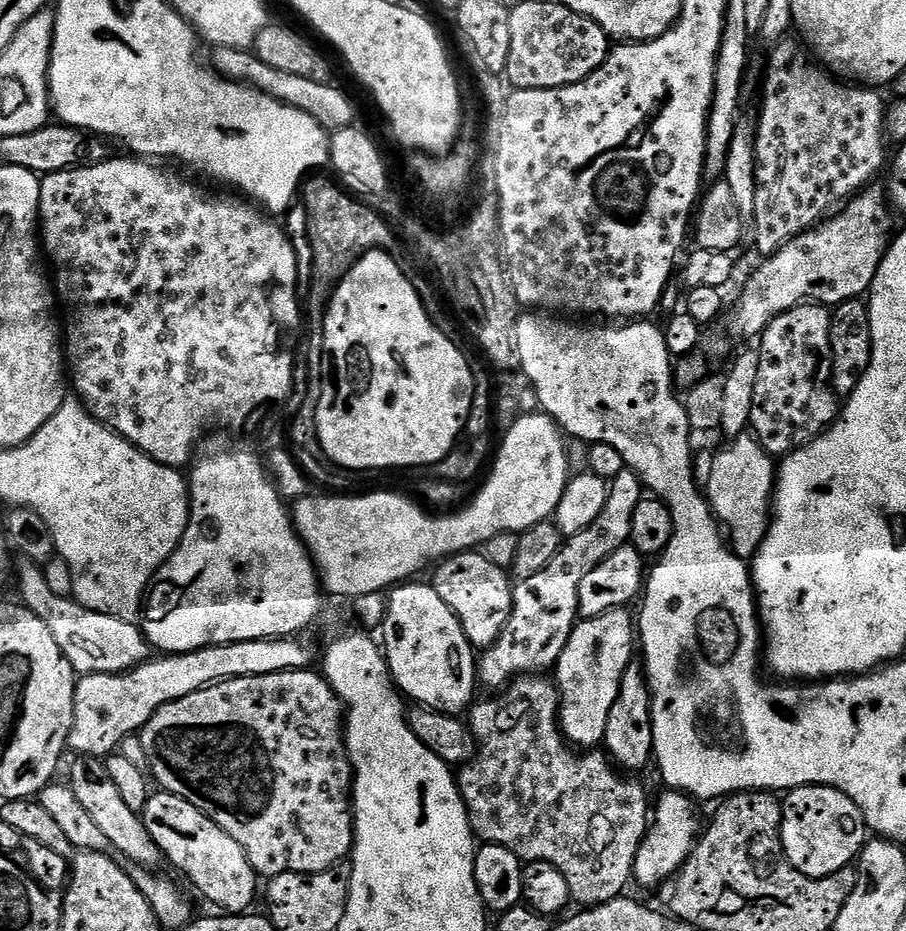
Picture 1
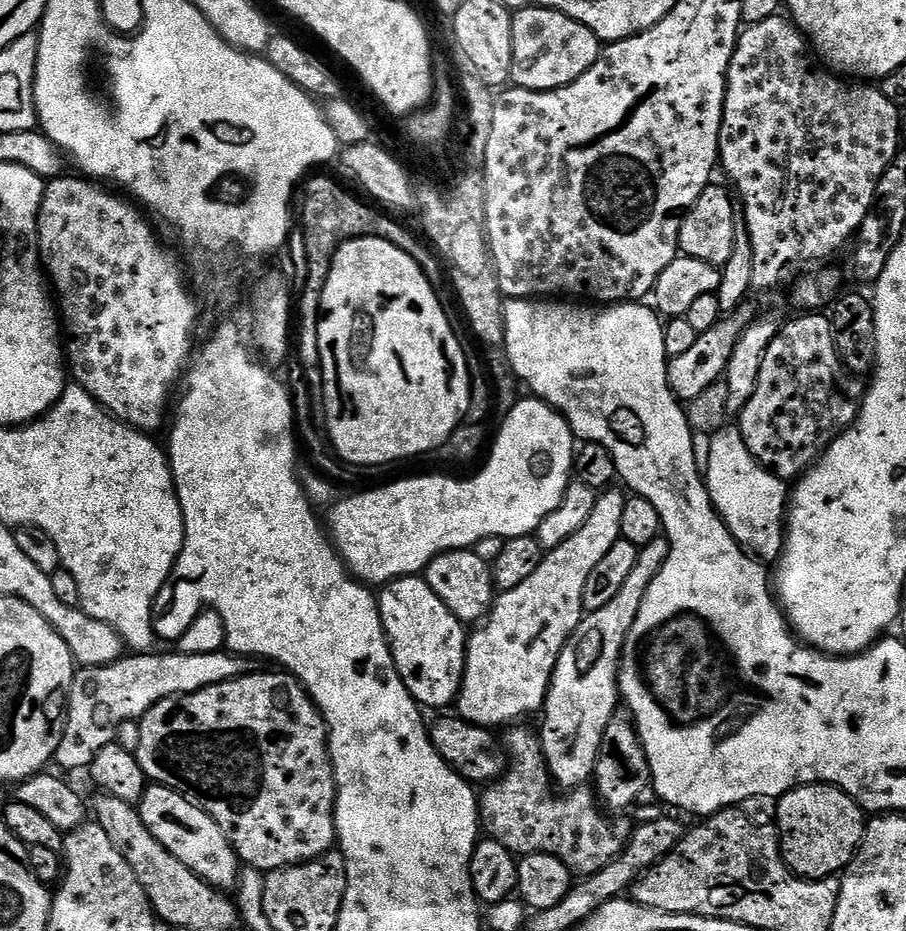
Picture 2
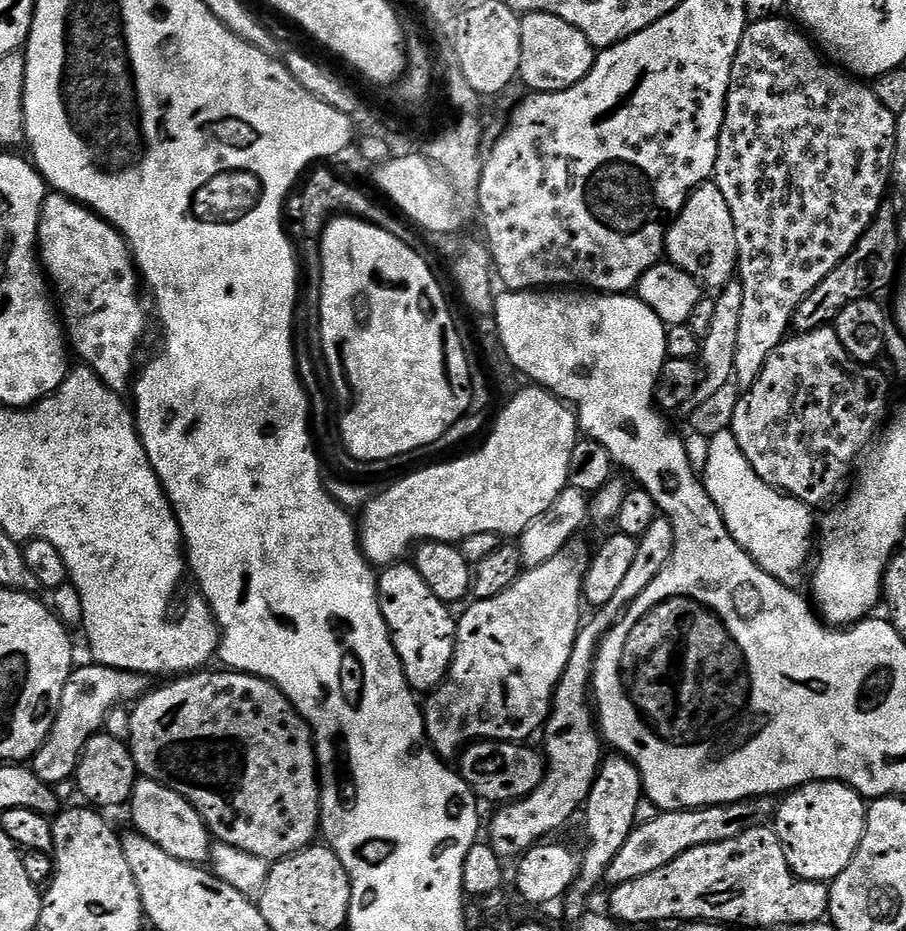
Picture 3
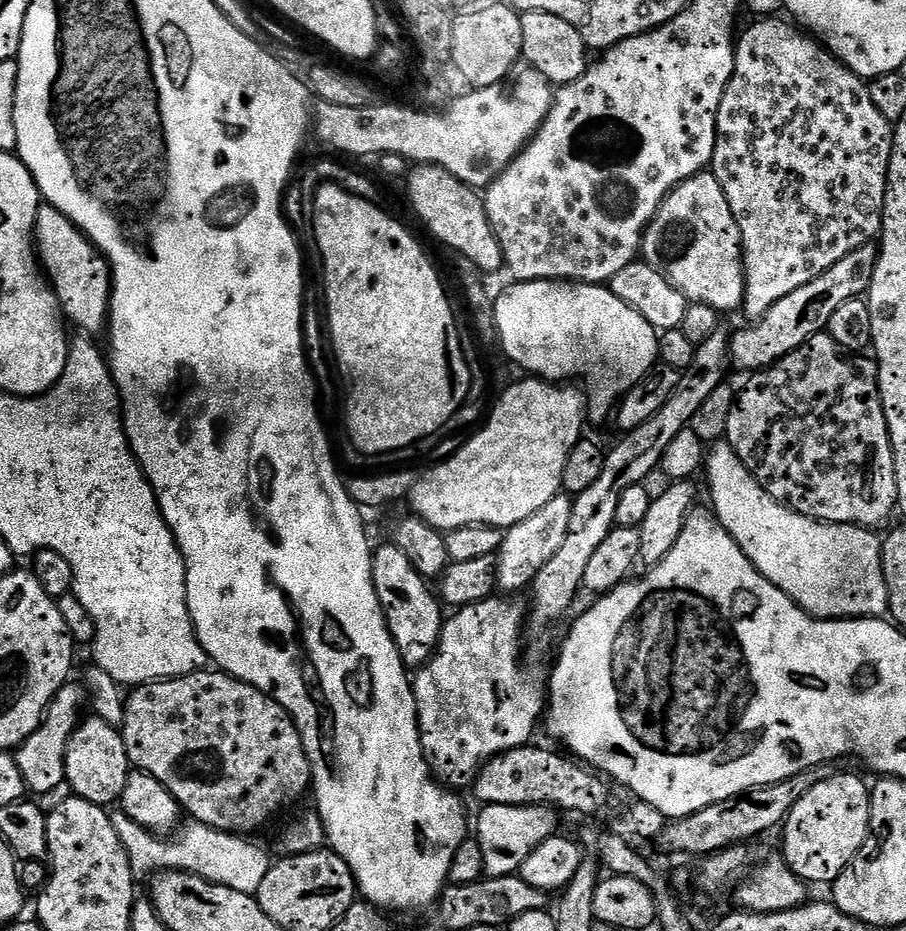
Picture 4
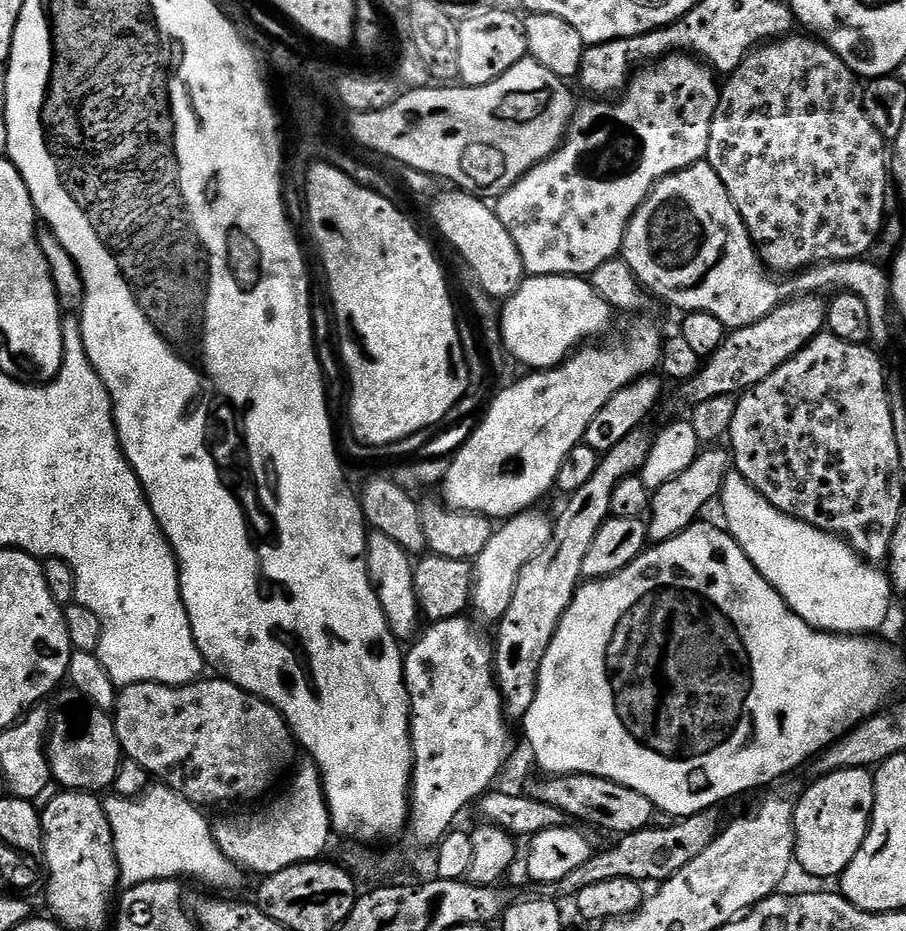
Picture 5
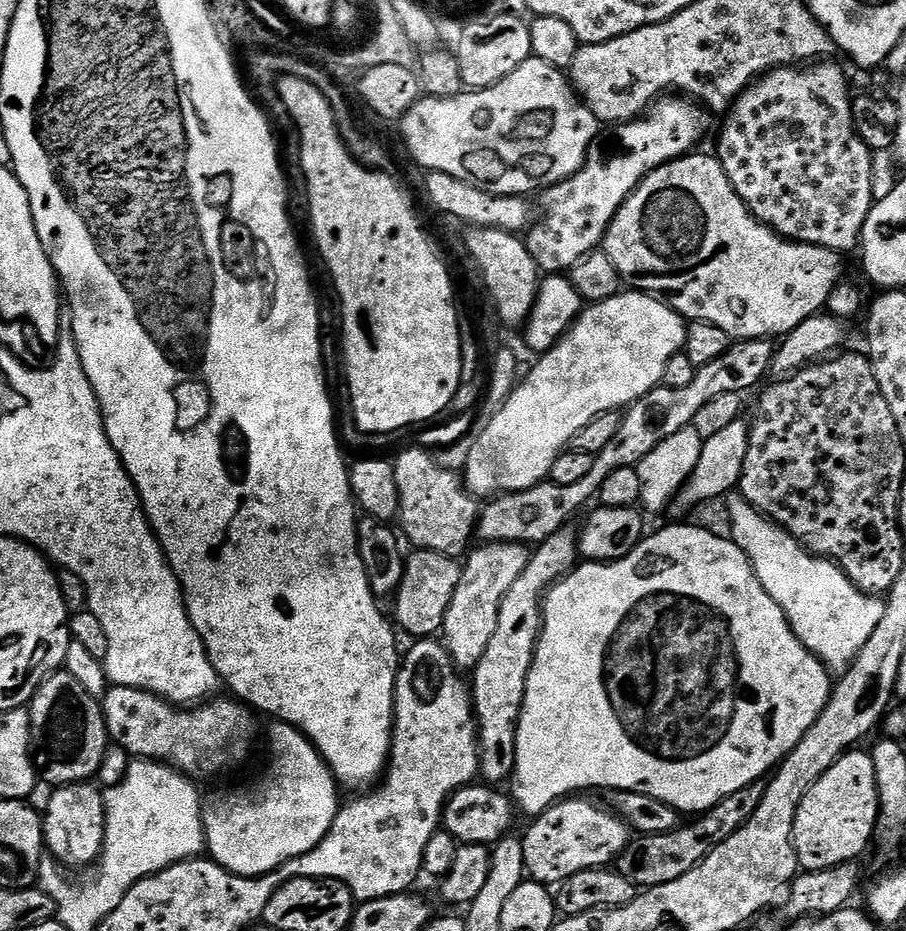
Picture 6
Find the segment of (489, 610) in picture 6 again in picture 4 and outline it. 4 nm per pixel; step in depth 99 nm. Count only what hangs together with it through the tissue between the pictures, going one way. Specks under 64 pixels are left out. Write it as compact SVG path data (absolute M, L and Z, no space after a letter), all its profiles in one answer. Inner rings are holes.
M557 494L550 498L550 502L546 502L546 506L530 514L530 518L505 531L496 561L496 583L501 593L520 594L523 588L525 591L538 574L538 570L542 570L542 566L546 566L546 562L550 562L550 558L558 554L562 541L566 539L566 530L570 530L572 502L571 495Z

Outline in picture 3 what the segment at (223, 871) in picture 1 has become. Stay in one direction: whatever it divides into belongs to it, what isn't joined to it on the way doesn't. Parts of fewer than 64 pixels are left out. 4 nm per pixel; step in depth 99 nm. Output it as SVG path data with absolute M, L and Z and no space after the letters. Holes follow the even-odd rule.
M147 778L137 779L130 809L132 808L132 820L135 831L141 836L150 838L166 854L178 858L187 864L199 864L201 866L209 863L214 847L214 837L208 830L208 825L204 823L198 809L192 805L182 794L170 790L164 784L159 784L157 780Z

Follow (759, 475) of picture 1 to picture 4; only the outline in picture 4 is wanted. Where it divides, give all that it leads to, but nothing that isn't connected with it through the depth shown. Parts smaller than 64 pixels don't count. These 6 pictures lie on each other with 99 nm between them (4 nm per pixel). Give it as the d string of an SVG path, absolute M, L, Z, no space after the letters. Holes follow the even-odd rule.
M717 442L707 449L706 472L708 468L708 492L712 495L711 511L714 513L720 525L729 532L738 542L738 546L746 554L746 558L758 571L768 579L771 584L778 586L787 596L796 603L803 612L809 612L817 620L851 620L853 618L884 618L888 616L888 595L886 594L886 578L882 578L882 550L880 549L881 537L875 531L860 527L859 524L826 524L818 520L812 520L809 516L803 516L787 508L782 502L770 498L766 490L752 477L750 470L734 454L734 450L726 442Z

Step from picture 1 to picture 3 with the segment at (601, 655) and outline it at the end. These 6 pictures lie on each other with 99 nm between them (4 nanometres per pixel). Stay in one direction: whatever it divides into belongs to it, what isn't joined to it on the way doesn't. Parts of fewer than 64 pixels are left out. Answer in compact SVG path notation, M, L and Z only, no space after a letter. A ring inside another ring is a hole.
M662 514L657 515L656 521L651 523L646 529L646 534L642 534L636 541L636 549L634 550L634 563L631 564L629 572L625 575L624 581L618 585L618 591L614 593L614 598L610 598L610 602L606 602L601 608L595 609L591 614L592 617L583 621L578 638L574 642L574 650L570 650L570 662L566 662L566 670L562 674L562 678L558 682L556 692L552 695L552 710L548 714L546 727L543 729L544 748L543 755L546 757L546 771L544 781L541 782L530 795L525 796L523 800L509 803L507 806L501 807L500 812L492 820L492 825L487 825L486 840L492 845L492 849L502 858L519 857L528 851L535 844L541 843L551 832L556 832L572 815L579 813L583 809L584 804L588 800L590 790L596 781L596 775L600 769L600 761L602 759L602 737L598 727L597 717L594 715L594 704L590 699L590 689L592 687L592 671L596 665L596 653L600 651L600 643L604 641L610 629L614 627L617 620L628 611L629 606L638 598L638 594L642 594L642 590L646 590L646 586L650 586L650 582L654 582L654 578L658 578L658 574L662 574L662 570L666 570L666 566L672 557L674 550L674 530L672 523Z

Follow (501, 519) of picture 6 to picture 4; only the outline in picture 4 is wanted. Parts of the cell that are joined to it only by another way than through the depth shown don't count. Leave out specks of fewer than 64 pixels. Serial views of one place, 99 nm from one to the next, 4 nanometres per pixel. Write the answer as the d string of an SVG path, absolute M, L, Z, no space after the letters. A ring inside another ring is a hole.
M875 243L863 244L858 250L846 254L842 262L834 262L826 274L814 278L814 282L806 282L806 286L798 286L794 294L786 294L786 298L778 298L770 310L760 320L751 321L749 328L740 328L730 336L730 360L744 371L744 374L755 374L777 364L786 354L798 350L810 338L825 331L833 316L844 303L859 300L870 286L870 278L874 278L874 266L878 248Z

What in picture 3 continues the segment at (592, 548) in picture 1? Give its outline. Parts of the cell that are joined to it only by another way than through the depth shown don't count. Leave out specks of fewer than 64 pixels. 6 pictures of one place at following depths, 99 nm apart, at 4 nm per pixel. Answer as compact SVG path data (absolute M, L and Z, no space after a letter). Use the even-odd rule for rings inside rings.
M583 538L571 540L566 547L558 550L558 554L554 554L554 558L550 558L550 562L542 562L542 566L529 568L521 572L520 577L509 588L502 590L502 594L485 600L473 599L467 605L469 608L464 613L459 613L456 621L456 649L454 650L452 665L448 671L448 677L441 682L439 688L431 693L422 704L424 731L437 756L441 758L449 758L448 756L452 756L452 758L459 757L462 746L471 744L473 740L514 740L524 742L529 739L527 736L534 735L536 731L537 735L545 727L548 714L552 710L552 695L556 692L558 682L566 670L566 662L570 662L570 650L574 650L574 642L578 638L582 627L580 604L582 605L584 600L584 579L592 557L593 553L590 548L588 552L588 544Z

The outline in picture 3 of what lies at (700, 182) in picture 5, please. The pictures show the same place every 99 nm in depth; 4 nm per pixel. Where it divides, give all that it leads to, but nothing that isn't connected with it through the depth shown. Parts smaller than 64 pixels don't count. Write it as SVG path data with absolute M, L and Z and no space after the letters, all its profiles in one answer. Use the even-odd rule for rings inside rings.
M712 182L701 184L688 197L680 213L667 225L664 233L667 259L700 281L705 289L719 290L737 275L737 250L734 218L730 218L730 206L726 206L722 190L718 190Z

